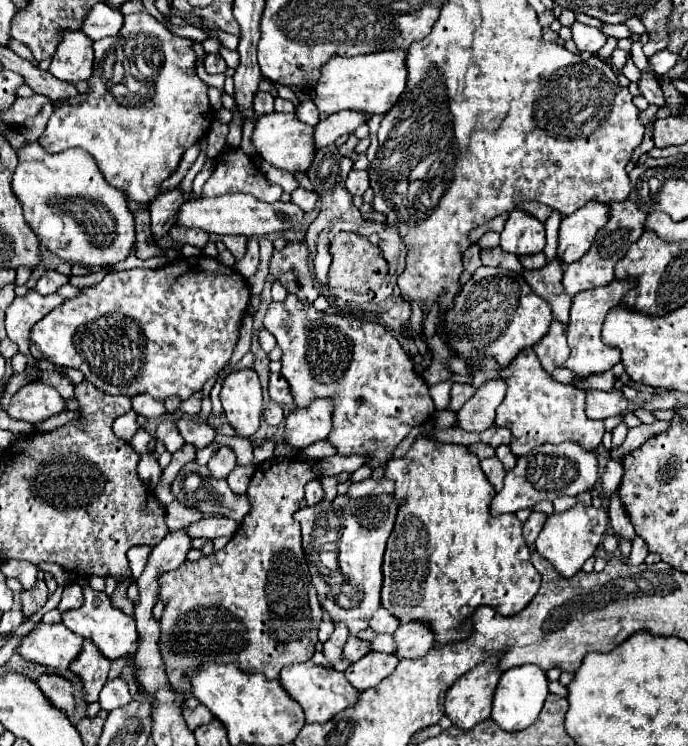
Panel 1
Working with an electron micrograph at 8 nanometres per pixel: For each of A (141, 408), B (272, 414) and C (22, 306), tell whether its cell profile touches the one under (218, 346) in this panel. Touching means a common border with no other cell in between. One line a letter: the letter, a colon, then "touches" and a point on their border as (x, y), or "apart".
A: touches (149, 396)
B: apart
C: touches (35, 324)

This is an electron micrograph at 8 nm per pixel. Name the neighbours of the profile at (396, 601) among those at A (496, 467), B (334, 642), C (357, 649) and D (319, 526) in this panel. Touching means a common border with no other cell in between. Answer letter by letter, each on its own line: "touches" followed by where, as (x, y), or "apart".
A: touches (487, 477)
B: apart
C: apart
D: touches (385, 547)

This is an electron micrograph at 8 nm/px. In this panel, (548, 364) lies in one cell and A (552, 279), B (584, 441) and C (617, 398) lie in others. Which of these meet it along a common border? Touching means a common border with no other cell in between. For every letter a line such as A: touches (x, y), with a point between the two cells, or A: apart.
A: touches (560, 321)
B: touches (540, 362)
C: apart

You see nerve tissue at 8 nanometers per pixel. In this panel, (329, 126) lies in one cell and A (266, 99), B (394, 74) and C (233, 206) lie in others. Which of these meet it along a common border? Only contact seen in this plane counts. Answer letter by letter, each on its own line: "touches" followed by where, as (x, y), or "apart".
A: apart
B: touches (349, 110)
C: apart

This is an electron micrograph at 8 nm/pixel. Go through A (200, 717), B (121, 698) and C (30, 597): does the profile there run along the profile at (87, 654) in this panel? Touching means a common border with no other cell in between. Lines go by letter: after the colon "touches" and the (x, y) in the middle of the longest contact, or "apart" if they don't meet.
A: apart
B: touches (99, 691)
C: apart

